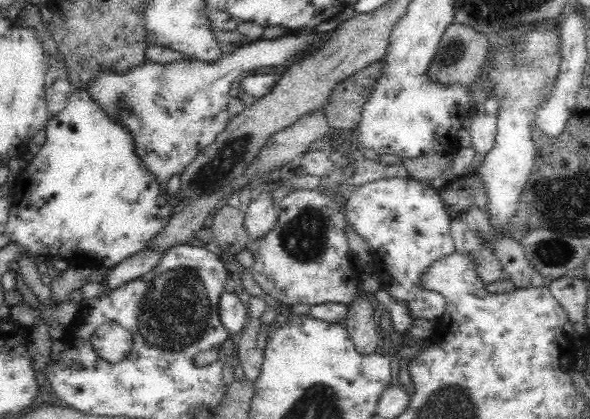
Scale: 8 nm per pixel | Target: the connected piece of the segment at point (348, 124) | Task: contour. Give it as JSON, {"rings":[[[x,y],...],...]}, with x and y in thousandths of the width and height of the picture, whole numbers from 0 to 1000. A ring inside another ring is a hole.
{"rings":[[[649,141],[631,148],[564,215],[556,248],[546,258],[563,315],[578,305],[598,310],[608,296],[615,253],[632,224],[639,196],[649,181],[649,169]]]}

